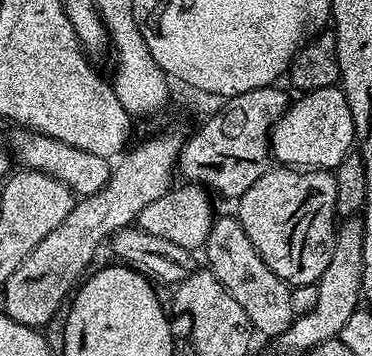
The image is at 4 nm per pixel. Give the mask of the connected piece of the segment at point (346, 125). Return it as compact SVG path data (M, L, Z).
M337 85L308 90L295 97L270 133L273 157L286 168L333 172L355 146L352 108L348 108L346 93Z

